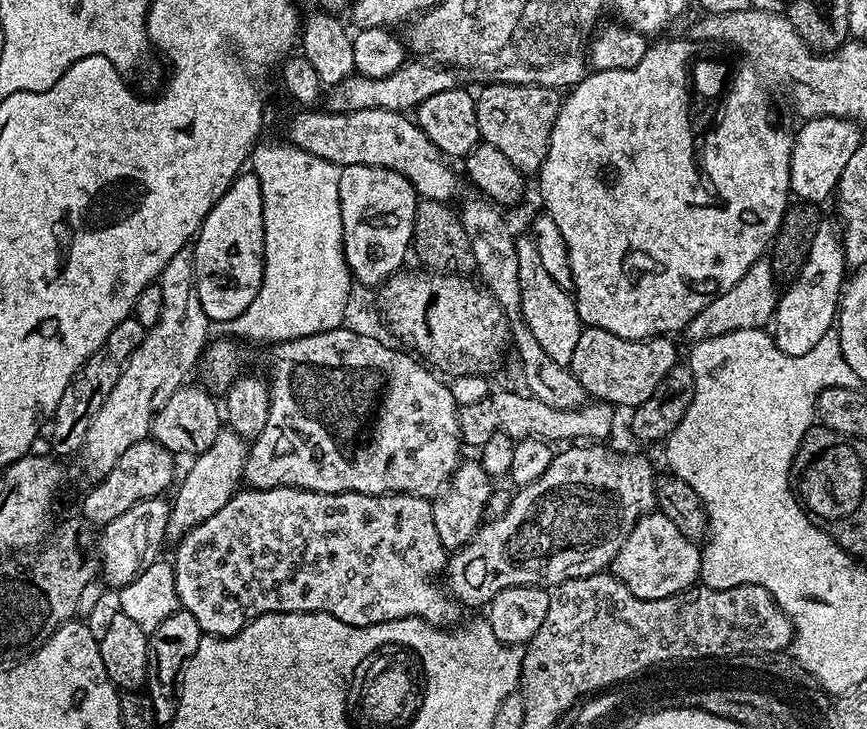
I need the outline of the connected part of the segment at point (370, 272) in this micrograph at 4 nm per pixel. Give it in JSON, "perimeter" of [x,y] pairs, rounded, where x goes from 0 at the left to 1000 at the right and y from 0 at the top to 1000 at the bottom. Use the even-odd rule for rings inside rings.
{"perimeter":[[[399,228],[392,232],[390,272],[394,283],[394,316],[397,317],[397,358],[412,391],[437,392],[467,366],[466,355],[473,351],[478,294],[482,270],[478,255],[464,239],[436,228]]]}

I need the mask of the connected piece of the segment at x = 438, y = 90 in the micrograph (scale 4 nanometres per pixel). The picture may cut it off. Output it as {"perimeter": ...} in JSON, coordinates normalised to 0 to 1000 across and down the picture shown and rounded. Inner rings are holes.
{"perimeter":[[[475,80],[472,88],[463,86],[454,102],[445,102],[445,107],[427,107],[407,102],[394,112],[382,117],[376,132],[376,148],[381,154],[407,154],[408,151],[454,151],[467,156],[474,155],[491,134],[501,129],[510,129],[510,123],[522,123],[527,119],[527,95],[511,88],[495,85],[489,80]]]}

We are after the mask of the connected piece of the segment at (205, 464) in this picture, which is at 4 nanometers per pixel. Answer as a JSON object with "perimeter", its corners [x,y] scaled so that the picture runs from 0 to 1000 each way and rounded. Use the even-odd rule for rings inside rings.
{"perimeter":[[[266,590],[250,593],[245,610],[231,626],[220,632],[217,649],[206,660],[202,671],[203,687],[200,684],[194,705],[194,720],[190,737],[195,742],[206,743],[224,722],[238,716],[242,705],[251,705],[261,689],[271,680],[279,664],[281,650],[281,635],[286,627],[287,610],[280,598]],[[277,664],[277,665],[276,665]]]}

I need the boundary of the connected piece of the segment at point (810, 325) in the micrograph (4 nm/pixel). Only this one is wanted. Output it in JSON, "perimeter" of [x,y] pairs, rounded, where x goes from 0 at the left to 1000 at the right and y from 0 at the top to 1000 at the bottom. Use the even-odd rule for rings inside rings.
{"perimeter":[[[947,300],[943,321],[939,321],[939,337],[925,365],[925,370],[912,385],[909,396],[899,402],[893,443],[888,460],[894,466],[897,480],[908,488],[924,488],[939,480],[948,465],[948,458],[961,454],[969,427],[969,407],[976,388],[976,358],[973,355],[973,332],[968,306]]]}

